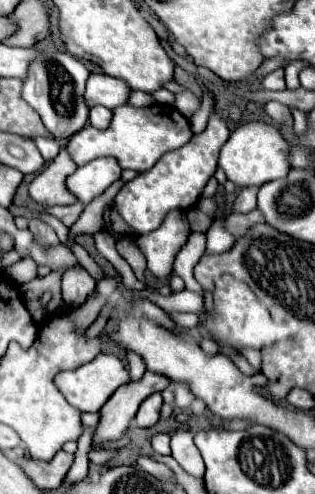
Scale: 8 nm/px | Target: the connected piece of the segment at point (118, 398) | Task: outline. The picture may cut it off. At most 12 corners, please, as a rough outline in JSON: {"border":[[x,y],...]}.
{"border":[[145,372],[99,410],[93,448],[119,440],[139,404],[171,382]]}

